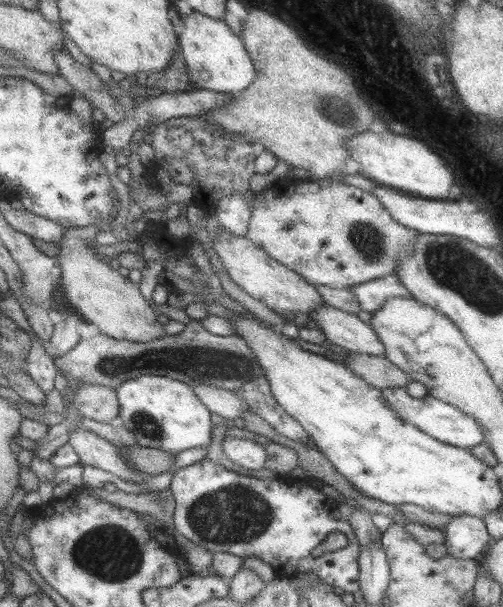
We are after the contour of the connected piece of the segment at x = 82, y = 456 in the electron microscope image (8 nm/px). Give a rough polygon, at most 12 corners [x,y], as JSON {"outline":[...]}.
{"outline":[[76,427],[67,442],[79,463],[130,483],[146,473],[130,469],[117,447]]}

